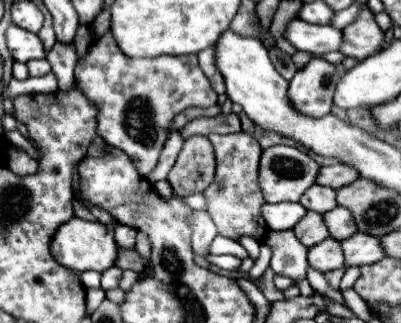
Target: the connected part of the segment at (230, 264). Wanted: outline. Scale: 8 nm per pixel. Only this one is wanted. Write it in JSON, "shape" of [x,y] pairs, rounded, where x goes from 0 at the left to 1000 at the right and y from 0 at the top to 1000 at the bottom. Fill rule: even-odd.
{"shape":[[[521,789],[514,805],[524,820],[549,824],[564,836],[594,836],[601,820],[601,805],[579,789]]]}

